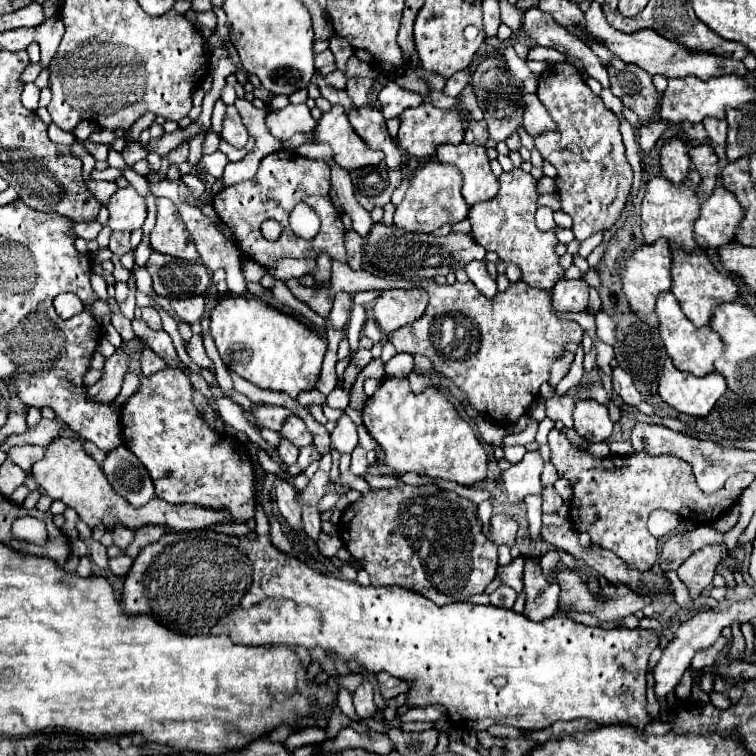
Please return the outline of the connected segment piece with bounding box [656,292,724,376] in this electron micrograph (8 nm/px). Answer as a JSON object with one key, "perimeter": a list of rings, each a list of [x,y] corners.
{"perimeter":[[[662,292],[658,296],[658,302],[656,302],[656,312],[658,312],[658,320],[660,320],[660,338],[666,346],[666,352],[668,356],[672,358],[674,366],[678,370],[684,370],[684,372],[690,372],[694,376],[706,376],[706,374],[712,374],[716,368],[714,368],[714,362],[724,354],[724,342],[720,340],[720,334],[714,332],[712,328],[708,326],[702,326],[702,328],[696,328],[682,312],[676,296],[672,292]]]}

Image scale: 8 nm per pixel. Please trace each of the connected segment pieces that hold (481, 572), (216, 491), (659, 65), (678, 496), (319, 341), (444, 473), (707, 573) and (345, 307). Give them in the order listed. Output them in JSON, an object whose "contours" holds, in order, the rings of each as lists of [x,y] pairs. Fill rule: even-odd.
{"contours":[[[[398,484],[390,490],[372,490],[344,510],[338,522],[338,536],[346,544],[352,558],[370,574],[372,586],[396,584],[410,588],[434,604],[464,602],[474,594],[482,594],[498,570],[496,546],[482,534],[476,504],[436,486]]],[[[134,340],[124,342],[122,350],[130,356],[128,372],[134,372],[140,378],[138,390],[126,398],[120,408],[120,428],[124,444],[136,458],[146,466],[150,478],[156,486],[156,496],[166,500],[168,504],[196,504],[212,510],[224,510],[232,516],[232,520],[248,522],[256,512],[256,472],[248,456],[248,448],[234,436],[216,436],[212,428],[204,428],[200,418],[196,416],[196,408],[192,408],[192,384],[188,376],[180,368],[164,368],[150,376],[140,370],[140,346]]],[[[598,2],[590,4],[590,10],[584,12],[584,24],[580,26],[586,32],[586,38],[578,34],[578,28],[570,28],[568,32],[590,42],[590,44],[602,44],[606,46],[614,56],[618,56],[624,62],[636,64],[642,70],[650,72],[650,74],[662,74],[666,78],[686,78],[686,76],[698,76],[702,80],[708,80],[712,76],[726,76],[726,74],[734,74],[734,76],[744,76],[748,70],[742,62],[736,60],[728,60],[728,58],[720,58],[720,56],[712,56],[708,52],[688,52],[688,48],[680,48],[680,44],[672,42],[672,40],[664,40],[662,36],[658,36],[656,32],[652,32],[650,28],[642,30],[642,32],[634,32],[634,34],[626,34],[620,32],[616,28],[610,26],[610,22],[606,20],[602,6]]],[[[556,428],[548,434],[548,446],[550,462],[556,466],[558,476],[572,484],[574,496],[570,504],[570,520],[574,528],[578,532],[588,532],[592,544],[612,550],[616,556],[626,560],[628,566],[638,570],[650,570],[658,558],[658,538],[654,538],[646,528],[650,512],[656,508],[670,508],[670,512],[678,514],[680,518],[712,524],[738,502],[742,492],[754,480],[750,472],[740,472],[728,478],[720,492],[708,496],[696,488],[692,466],[676,456],[610,454],[604,460],[596,460],[586,450],[574,448],[566,434]]],[[[222,298],[210,312],[210,334],[226,366],[264,390],[286,392],[296,398],[300,390],[312,390],[320,376],[326,340],[288,314],[278,312],[258,298]]],[[[384,376],[378,390],[366,400],[362,410],[364,426],[386,452],[386,466],[396,474],[422,474],[444,478],[462,486],[474,486],[486,478],[488,454],[476,438],[472,426],[460,418],[448,396],[436,386],[414,394],[408,378]]],[[[714,544],[714,546],[704,546],[702,550],[694,552],[690,558],[682,562],[682,566],[678,568],[678,578],[688,586],[694,598],[700,594],[700,588],[712,582],[716,574],[716,564],[724,556],[728,556],[726,546]]],[[[338,292],[334,298],[334,308],[330,312],[330,322],[334,328],[342,330],[348,324],[348,316],[352,310],[352,296],[346,292]]]]}

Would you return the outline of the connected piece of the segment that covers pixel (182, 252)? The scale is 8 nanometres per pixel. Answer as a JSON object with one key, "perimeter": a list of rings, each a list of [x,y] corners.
{"perimeter":[[[158,198],[158,218],[150,234],[150,244],[156,252],[168,254],[180,260],[198,262],[200,254],[194,246],[190,232],[186,230],[178,206],[168,198]]]}

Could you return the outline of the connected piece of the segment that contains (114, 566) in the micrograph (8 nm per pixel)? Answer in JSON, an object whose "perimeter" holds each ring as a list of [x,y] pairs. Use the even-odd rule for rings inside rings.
{"perimeter":[[[126,554],[110,560],[110,570],[112,570],[112,574],[116,574],[116,576],[126,576],[128,570],[130,570],[130,566],[132,566],[132,558],[126,556]]]}

